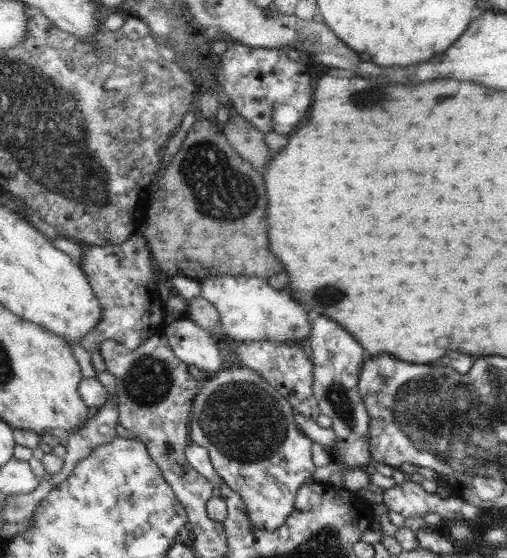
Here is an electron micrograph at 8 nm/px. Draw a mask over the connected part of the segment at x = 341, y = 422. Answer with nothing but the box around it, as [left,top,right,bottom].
[308,316,372,471]

